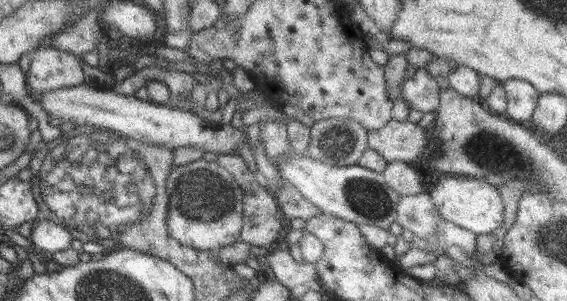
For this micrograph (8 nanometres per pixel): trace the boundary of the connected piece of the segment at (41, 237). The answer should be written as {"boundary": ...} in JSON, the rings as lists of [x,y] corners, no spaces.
{"boundary":[[[40,215],[31,226],[29,239],[31,240],[31,248],[47,256],[76,245],[76,241],[71,238],[71,234],[68,234],[66,228],[56,225]]]}

